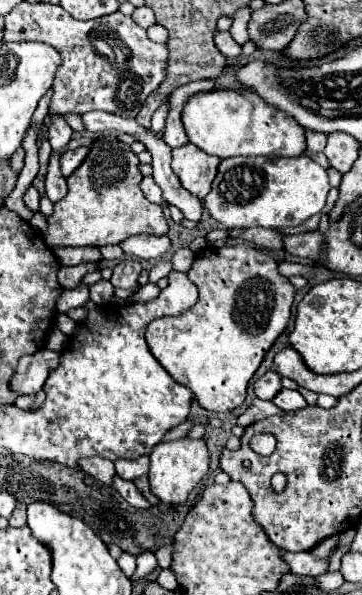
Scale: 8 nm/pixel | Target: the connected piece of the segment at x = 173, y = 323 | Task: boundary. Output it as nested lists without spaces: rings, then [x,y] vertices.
[[[235,244],[223,248],[205,248],[197,254],[189,280],[199,288],[197,304],[177,318],[157,318],[147,326],[147,344],[159,364],[183,386],[191,388],[195,400],[213,412],[231,412],[239,408],[247,396],[247,384],[261,366],[265,354],[285,332],[291,316],[295,290],[289,280],[279,274],[277,262],[261,250]]]

